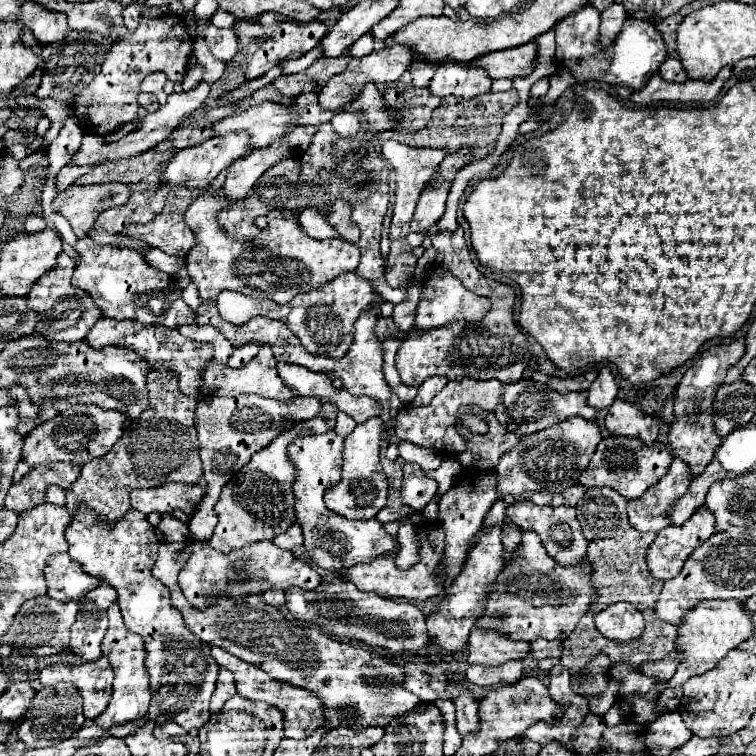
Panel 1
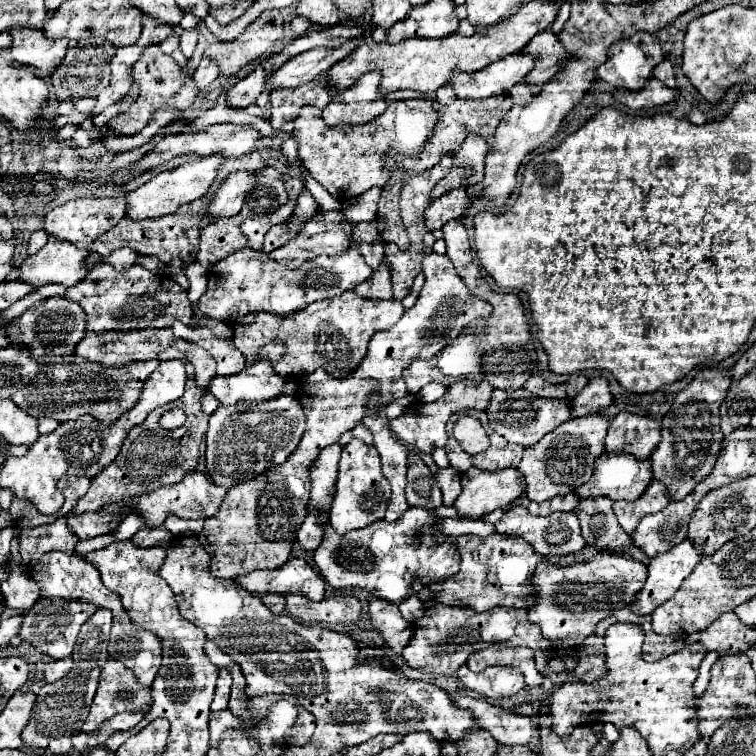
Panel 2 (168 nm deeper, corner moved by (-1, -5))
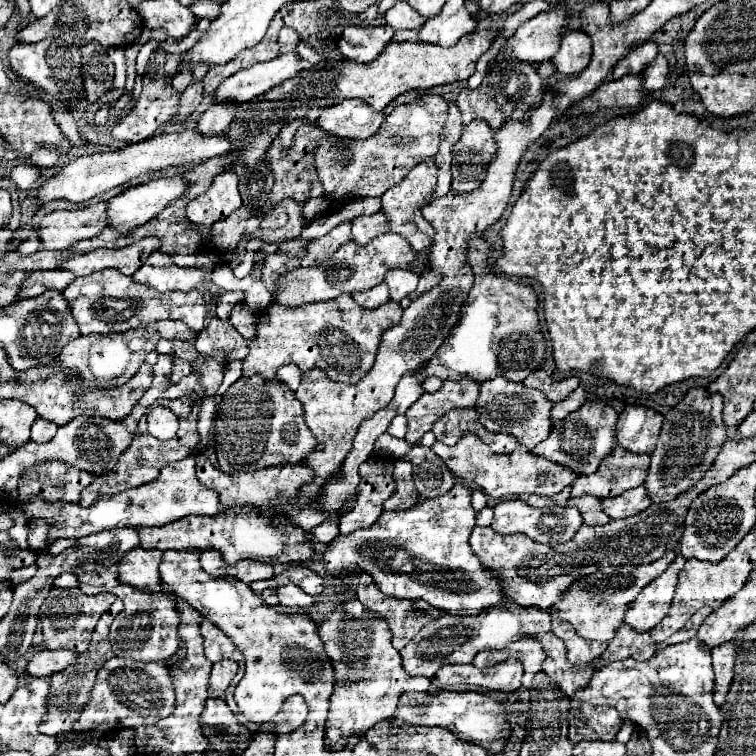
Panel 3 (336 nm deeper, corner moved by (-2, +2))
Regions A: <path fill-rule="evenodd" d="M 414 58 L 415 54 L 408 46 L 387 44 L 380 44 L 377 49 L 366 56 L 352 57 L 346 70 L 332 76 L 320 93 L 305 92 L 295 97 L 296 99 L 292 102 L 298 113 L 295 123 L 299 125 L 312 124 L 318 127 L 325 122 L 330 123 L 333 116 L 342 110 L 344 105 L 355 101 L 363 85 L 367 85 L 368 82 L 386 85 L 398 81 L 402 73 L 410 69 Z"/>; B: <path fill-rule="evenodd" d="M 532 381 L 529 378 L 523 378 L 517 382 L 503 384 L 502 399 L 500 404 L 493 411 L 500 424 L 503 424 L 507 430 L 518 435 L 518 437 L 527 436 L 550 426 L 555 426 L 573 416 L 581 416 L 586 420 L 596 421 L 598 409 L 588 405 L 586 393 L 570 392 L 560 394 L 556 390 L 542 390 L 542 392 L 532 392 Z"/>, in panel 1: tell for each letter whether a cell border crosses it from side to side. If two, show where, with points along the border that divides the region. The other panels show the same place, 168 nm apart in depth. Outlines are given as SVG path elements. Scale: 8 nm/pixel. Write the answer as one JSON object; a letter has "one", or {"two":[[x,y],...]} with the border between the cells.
{"A":{"two":[[318,93],[317,100],[325,109],[337,111]]},"B":"one"}

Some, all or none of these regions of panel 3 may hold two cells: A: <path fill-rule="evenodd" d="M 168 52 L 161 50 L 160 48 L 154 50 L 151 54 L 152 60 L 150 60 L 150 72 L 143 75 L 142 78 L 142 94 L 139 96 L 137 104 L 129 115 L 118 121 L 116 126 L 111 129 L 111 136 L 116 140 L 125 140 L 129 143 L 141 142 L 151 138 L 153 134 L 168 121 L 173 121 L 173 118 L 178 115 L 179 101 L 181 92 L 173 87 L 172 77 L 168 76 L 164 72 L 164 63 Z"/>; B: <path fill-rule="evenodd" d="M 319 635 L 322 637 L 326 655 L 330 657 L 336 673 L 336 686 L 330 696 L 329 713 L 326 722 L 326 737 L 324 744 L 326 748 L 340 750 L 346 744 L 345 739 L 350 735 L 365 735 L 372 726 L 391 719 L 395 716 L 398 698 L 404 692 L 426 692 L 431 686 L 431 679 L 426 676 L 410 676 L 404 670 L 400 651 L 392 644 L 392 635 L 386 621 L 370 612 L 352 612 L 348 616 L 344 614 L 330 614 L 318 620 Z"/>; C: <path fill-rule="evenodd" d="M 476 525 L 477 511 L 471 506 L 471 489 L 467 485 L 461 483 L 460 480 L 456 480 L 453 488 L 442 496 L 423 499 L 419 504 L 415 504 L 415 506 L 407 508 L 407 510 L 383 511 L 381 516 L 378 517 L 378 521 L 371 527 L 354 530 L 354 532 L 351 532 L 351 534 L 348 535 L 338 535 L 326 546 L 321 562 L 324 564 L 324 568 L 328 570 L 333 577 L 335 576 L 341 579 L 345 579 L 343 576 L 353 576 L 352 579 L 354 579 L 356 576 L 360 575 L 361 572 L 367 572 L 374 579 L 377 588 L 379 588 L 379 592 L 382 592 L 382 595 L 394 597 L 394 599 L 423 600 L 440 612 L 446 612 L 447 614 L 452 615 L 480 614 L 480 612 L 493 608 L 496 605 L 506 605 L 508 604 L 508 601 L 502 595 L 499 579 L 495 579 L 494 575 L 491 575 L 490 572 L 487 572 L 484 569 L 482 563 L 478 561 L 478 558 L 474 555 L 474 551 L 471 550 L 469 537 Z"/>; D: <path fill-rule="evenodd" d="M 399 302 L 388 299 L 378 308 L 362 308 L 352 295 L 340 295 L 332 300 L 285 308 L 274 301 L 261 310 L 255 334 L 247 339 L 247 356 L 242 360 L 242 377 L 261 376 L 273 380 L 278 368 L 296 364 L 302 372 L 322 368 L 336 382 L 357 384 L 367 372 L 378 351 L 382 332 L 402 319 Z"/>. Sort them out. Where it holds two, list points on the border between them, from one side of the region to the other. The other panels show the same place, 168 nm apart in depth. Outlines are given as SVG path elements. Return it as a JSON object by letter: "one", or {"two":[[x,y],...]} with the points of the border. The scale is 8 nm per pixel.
{"A":"one","B":"one","C":"one","D":"one"}

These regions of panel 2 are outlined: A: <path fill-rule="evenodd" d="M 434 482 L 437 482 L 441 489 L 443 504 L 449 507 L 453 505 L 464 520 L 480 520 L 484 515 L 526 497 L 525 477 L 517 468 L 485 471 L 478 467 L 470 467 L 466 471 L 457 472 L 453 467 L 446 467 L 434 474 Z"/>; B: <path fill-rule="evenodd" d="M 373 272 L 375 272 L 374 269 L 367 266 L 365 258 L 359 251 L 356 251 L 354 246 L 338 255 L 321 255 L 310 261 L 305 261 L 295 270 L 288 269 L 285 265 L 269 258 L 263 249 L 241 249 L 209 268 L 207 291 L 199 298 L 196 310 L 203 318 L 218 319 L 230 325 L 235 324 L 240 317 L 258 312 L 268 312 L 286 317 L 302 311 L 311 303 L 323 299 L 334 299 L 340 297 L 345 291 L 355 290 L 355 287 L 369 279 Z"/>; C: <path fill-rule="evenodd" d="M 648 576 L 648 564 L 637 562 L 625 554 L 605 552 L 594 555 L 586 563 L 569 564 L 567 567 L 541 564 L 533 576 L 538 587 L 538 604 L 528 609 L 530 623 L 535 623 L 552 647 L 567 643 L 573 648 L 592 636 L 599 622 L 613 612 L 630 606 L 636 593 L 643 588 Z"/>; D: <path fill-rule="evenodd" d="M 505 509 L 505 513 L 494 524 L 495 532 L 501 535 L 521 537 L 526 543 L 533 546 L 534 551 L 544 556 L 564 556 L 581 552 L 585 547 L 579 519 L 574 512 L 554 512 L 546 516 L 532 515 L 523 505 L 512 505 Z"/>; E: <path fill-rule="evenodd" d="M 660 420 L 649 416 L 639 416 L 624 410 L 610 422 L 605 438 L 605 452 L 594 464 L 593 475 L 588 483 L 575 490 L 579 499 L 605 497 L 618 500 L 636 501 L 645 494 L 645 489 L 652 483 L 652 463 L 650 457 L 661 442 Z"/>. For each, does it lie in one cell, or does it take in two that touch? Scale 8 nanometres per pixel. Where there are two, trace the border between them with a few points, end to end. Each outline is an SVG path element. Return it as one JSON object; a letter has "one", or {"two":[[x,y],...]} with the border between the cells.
{"A":{"two":[[460,472],[461,491],[454,501],[454,505]]},"B":"one","C":"one","D":"one","E":{"two":[[606,451],[625,452],[632,454],[640,460],[649,460]]}}

